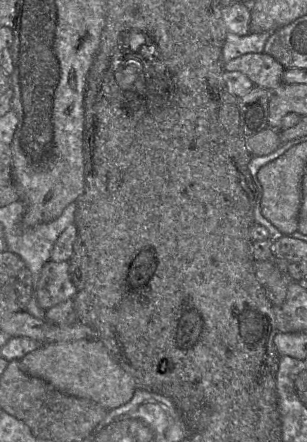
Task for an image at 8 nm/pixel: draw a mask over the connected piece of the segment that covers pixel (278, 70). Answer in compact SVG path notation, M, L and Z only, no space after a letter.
M247 53L224 64L225 72L244 74L255 87L273 89L282 83L285 68L265 53Z

